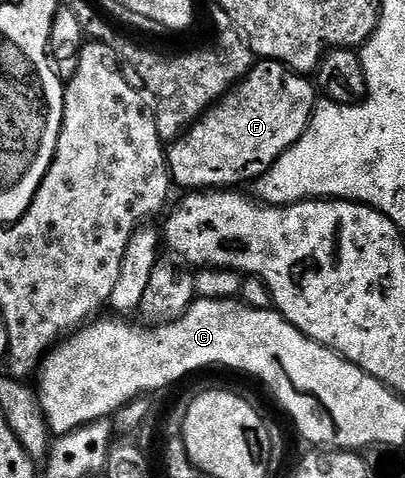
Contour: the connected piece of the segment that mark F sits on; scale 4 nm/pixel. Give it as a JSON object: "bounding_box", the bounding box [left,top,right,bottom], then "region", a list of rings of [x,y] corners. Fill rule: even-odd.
{"bounding_box":[166,60,317,192],"region":[[[270,60],[256,61],[255,65],[251,67],[251,71],[243,77],[242,82],[235,87],[234,90],[228,92],[224,98],[218,99],[215,105],[211,107],[194,126],[190,127],[186,132],[178,135],[174,139],[175,142],[170,143],[169,149],[166,151],[167,168],[171,171],[171,181],[176,187],[184,186],[184,191],[187,192],[206,192],[209,190],[226,190],[228,188],[239,188],[246,178],[250,180],[257,180],[261,175],[266,174],[267,170],[275,161],[285,153],[289,148],[293,148],[293,144],[297,144],[297,140],[301,140],[301,136],[305,132],[305,128],[311,123],[311,117],[315,115],[315,108],[317,105],[317,86],[310,77],[295,73],[282,62],[272,62]]]}

